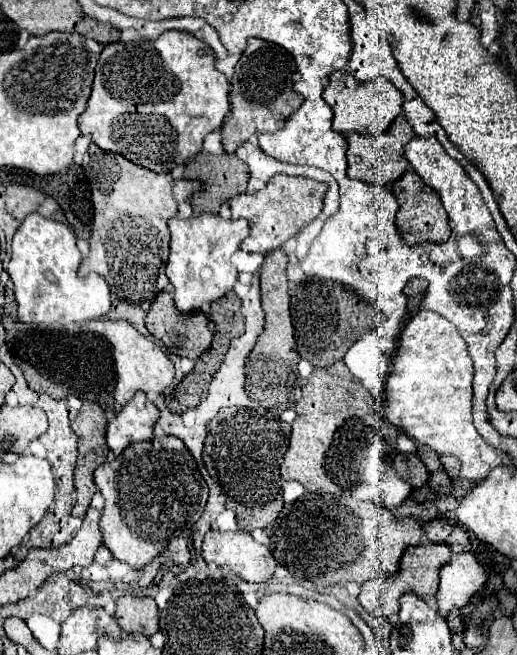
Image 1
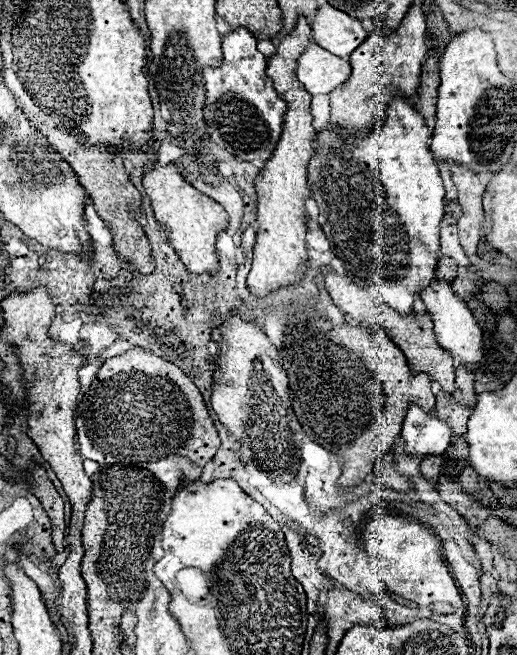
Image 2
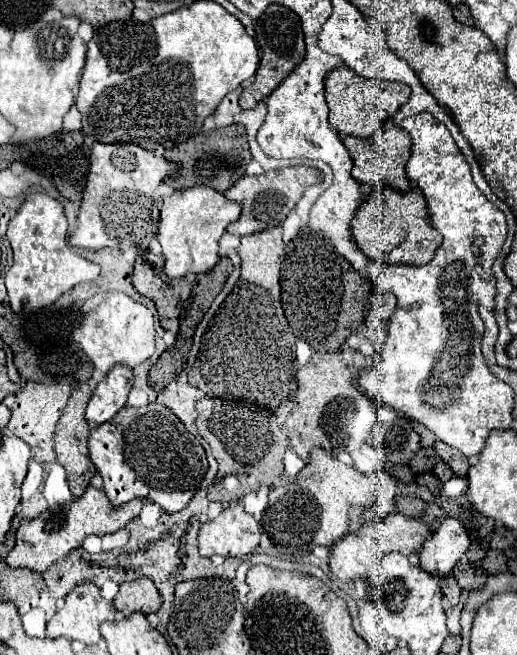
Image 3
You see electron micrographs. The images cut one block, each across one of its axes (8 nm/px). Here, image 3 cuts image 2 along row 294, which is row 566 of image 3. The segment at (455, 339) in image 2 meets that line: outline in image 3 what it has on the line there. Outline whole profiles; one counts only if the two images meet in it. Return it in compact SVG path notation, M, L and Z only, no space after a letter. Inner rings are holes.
M446 518L440 528L424 542L420 568L434 576L450 576L454 566L470 548L470 538L456 518Z

